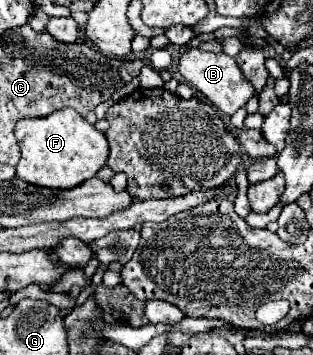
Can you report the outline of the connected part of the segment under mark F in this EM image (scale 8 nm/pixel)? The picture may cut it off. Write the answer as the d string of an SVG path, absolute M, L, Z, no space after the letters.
M64 108L42 118L22 118L16 122L16 138L22 158L16 176L28 184L46 188L70 188L92 178L108 158L108 142L104 132L96 130L76 110Z

